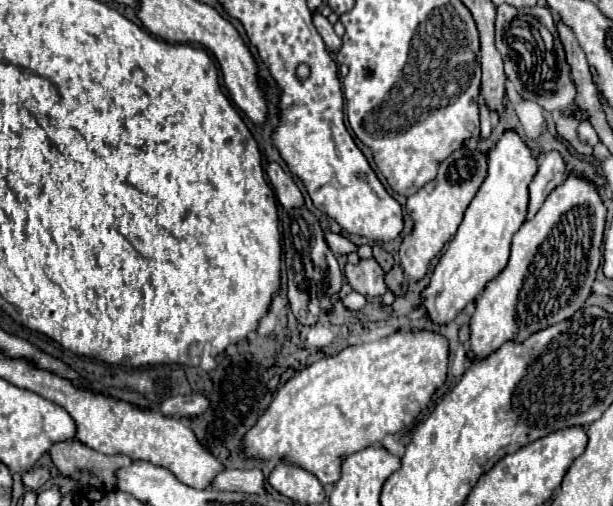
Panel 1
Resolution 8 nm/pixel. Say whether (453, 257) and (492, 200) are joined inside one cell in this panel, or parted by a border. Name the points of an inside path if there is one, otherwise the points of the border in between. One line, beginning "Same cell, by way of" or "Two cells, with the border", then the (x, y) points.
Same cell, by way of (471, 224)

